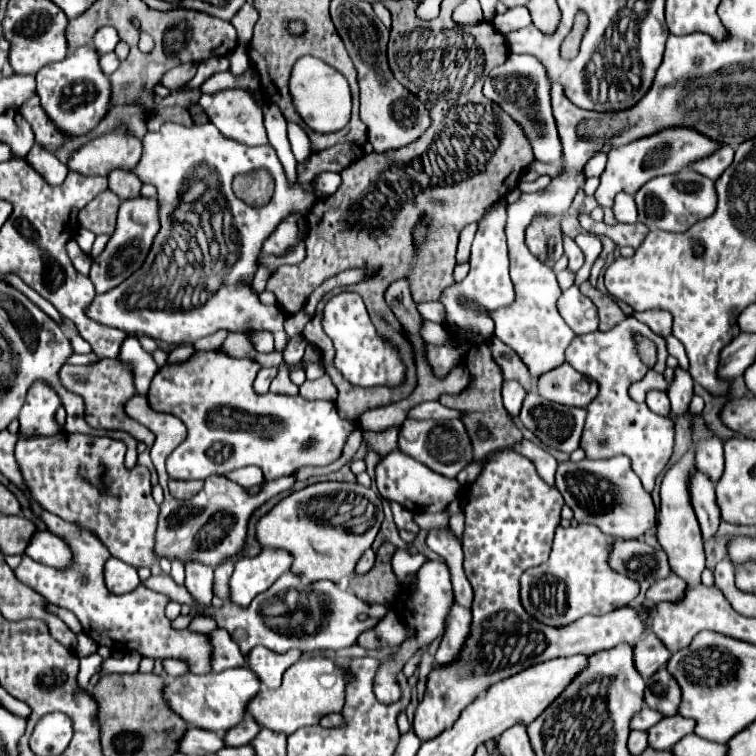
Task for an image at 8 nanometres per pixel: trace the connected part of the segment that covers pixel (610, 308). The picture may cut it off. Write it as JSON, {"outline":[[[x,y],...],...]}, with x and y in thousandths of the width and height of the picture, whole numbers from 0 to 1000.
{"outline":[[[772,372],[767,377],[767,385],[770,390],[775,390],[778,396],[783,396],[791,406],[791,417],[794,417],[794,430],[791,435],[794,438],[804,438],[810,435],[812,430],[817,430],[828,417],[823,414],[823,409],[815,403],[815,398],[807,393],[807,390],[799,390],[799,388],[791,388],[788,380],[780,377],[780,372]]]}

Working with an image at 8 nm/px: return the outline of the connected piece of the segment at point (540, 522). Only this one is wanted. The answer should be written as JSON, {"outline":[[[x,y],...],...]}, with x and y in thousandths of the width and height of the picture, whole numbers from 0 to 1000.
{"outline":[[[677,597],[659,599],[643,612],[638,628],[619,644],[616,657],[619,657],[619,668],[616,668],[616,700],[614,700],[611,724],[614,724],[616,763],[622,766],[622,774],[627,779],[624,837],[616,848],[608,874],[593,882],[577,882],[566,896],[563,919],[556,927],[550,946],[548,946],[548,970],[553,972],[556,980],[569,980],[579,975],[587,964],[598,962],[606,946],[611,943],[611,938],[622,933],[630,922],[635,922],[656,901],[677,896],[693,888],[696,882],[704,882],[706,877],[717,877],[725,872],[754,869],[765,864],[783,866],[783,864],[815,856],[817,851],[839,853],[854,835],[854,819],[847,803],[823,803],[796,816],[775,813],[765,819],[765,824],[757,824],[741,832],[717,827],[693,808],[693,803],[688,800],[688,790],[685,790],[685,766],[693,758],[693,753],[701,753],[725,739],[733,702],[741,694],[741,676],[746,668],[741,649],[735,644],[728,644],[712,631],[704,610]]]}

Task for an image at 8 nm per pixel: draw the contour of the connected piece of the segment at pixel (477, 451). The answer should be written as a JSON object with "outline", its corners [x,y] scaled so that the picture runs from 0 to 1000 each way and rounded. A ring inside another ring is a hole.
{"outline":[[[638,454],[638,459],[632,459],[632,464],[622,464],[622,475],[616,475],[616,483],[627,499],[627,504],[608,520],[603,522],[582,522],[582,533],[590,538],[601,538],[608,541],[614,546],[611,558],[619,565],[619,575],[627,589],[627,607],[638,607],[646,599],[664,594],[664,591],[675,591],[680,586],[685,586],[690,581],[690,570],[680,562],[675,546],[667,541],[664,536],[664,525],[661,525],[661,512],[664,512],[664,488],[659,485],[659,480],[653,480],[651,470],[648,470],[648,459],[643,454]],[[634,562],[640,562],[646,567],[646,581],[634,581],[630,575],[630,567]]]}

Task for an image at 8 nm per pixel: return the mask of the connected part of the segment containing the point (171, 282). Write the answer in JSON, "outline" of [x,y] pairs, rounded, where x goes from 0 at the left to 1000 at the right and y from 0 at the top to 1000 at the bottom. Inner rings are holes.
{"outline":[[[220,160],[212,173],[193,176],[188,192],[188,208],[175,226],[188,242],[198,242],[209,250],[214,300],[193,348],[161,377],[127,390],[114,417],[135,430],[169,438],[172,443],[196,443],[206,451],[233,456],[259,454],[265,446],[280,443],[288,435],[307,440],[349,435],[362,440],[365,464],[373,464],[381,451],[373,433],[376,414],[347,403],[333,380],[323,377],[317,369],[333,372],[347,321],[360,311],[362,300],[368,300],[378,284],[405,284],[421,261],[413,253],[402,253],[397,242],[381,242],[360,192],[328,194],[304,187],[283,171],[280,163],[243,168]],[[344,221],[357,224],[365,250],[354,271],[331,274],[310,258],[307,237],[315,229]],[[265,324],[283,324],[280,348],[270,345]]]}

